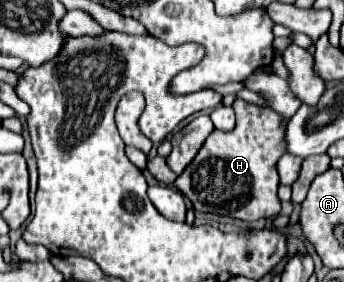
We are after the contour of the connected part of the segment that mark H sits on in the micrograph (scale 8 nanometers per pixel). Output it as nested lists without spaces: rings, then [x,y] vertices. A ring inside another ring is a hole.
[[[243,99],[233,103],[237,125],[233,131],[213,131],[199,149],[193,163],[177,177],[175,187],[191,199],[195,211],[217,213],[241,221],[259,221],[279,215],[277,161],[285,153],[287,121],[273,109]]]

